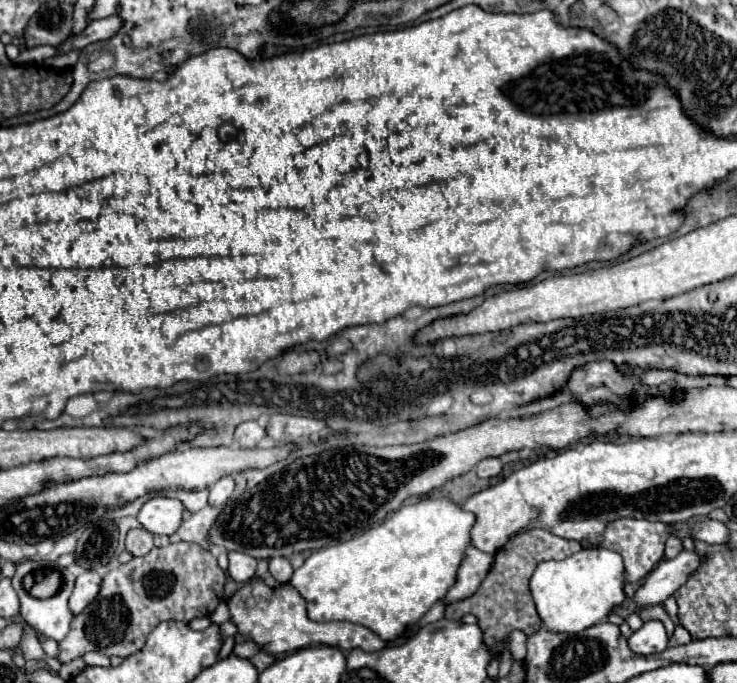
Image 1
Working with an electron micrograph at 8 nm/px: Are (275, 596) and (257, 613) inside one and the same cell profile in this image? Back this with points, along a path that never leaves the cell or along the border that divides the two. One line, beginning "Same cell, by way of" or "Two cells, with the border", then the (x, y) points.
Same cell, by way of (266, 620)

